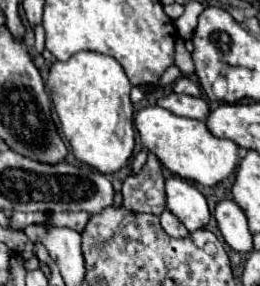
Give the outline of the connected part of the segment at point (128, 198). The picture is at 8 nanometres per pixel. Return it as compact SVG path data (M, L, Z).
M152 152L148 154L146 166L136 176L128 176L124 180L122 198L122 206L130 212L148 212L160 216L166 208L162 164Z

